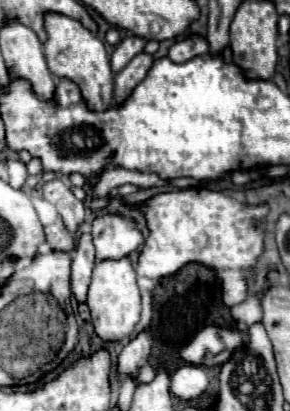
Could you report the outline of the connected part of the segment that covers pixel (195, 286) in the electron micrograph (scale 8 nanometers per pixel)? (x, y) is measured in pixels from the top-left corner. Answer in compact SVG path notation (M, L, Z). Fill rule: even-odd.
M190 263L184 269L180 269L174 277L162 279L154 289L154 317L152 317L152 353L150 353L150 365L158 369L160 365L166 367L168 373L174 373L184 361L180 357L180 349L200 331L208 325L208 315L216 307L216 313L220 315L222 299L218 285L210 283L214 281L214 273L208 267Z

